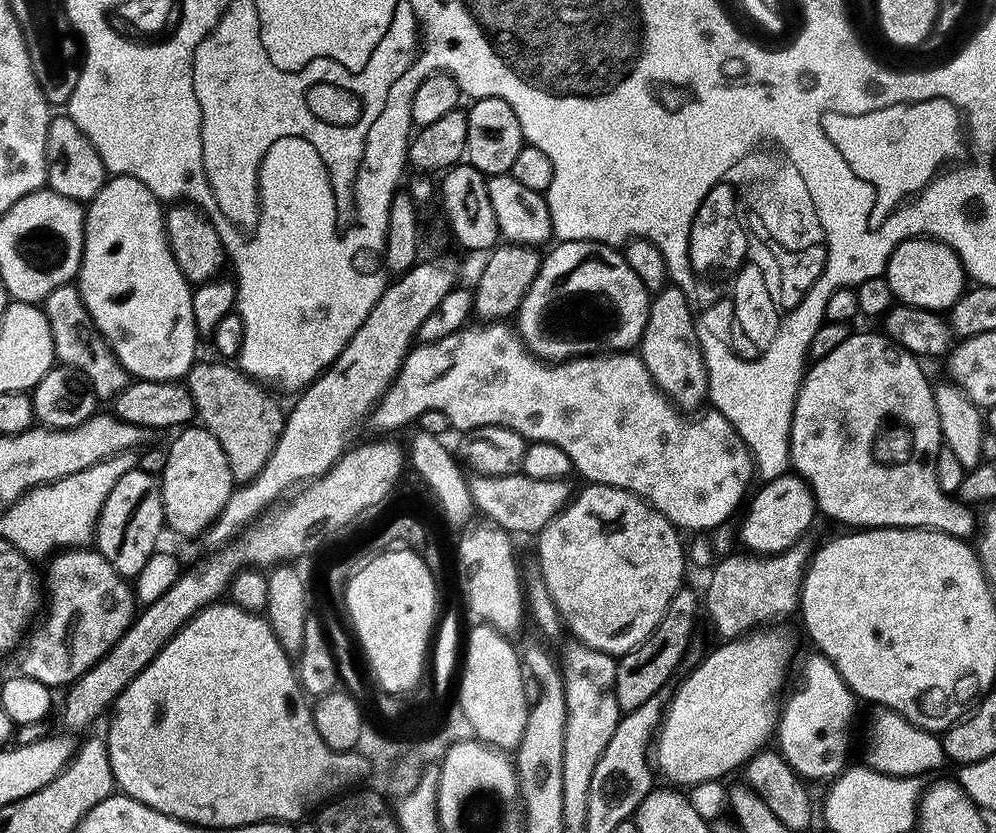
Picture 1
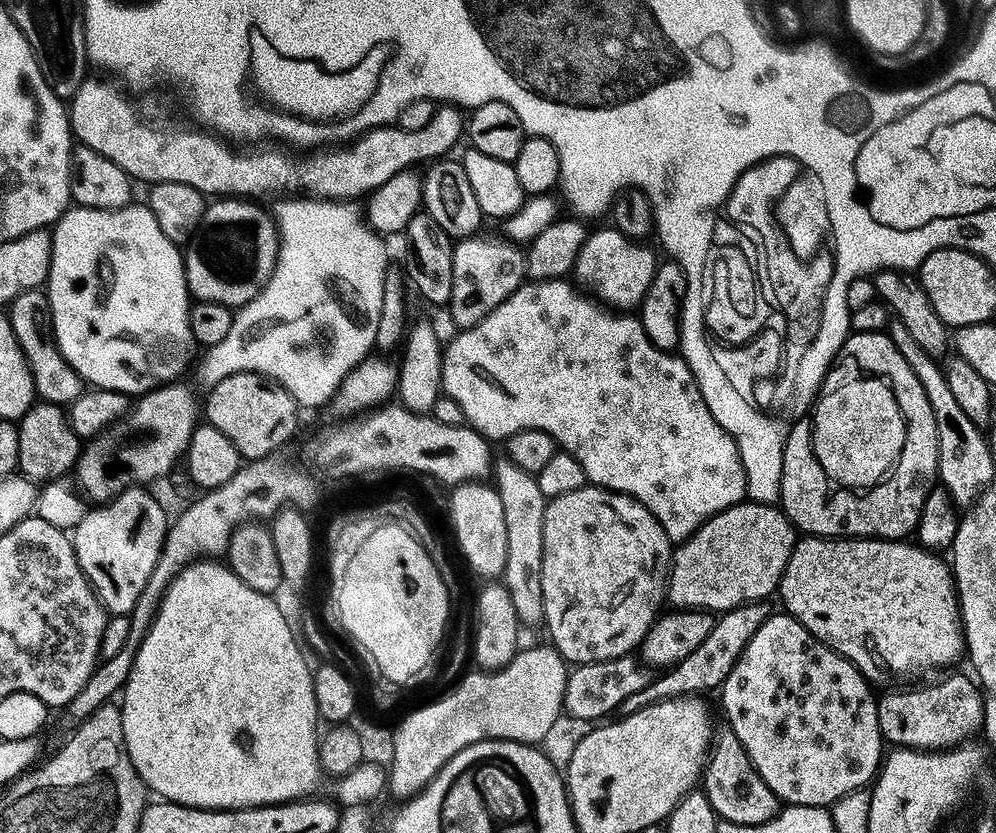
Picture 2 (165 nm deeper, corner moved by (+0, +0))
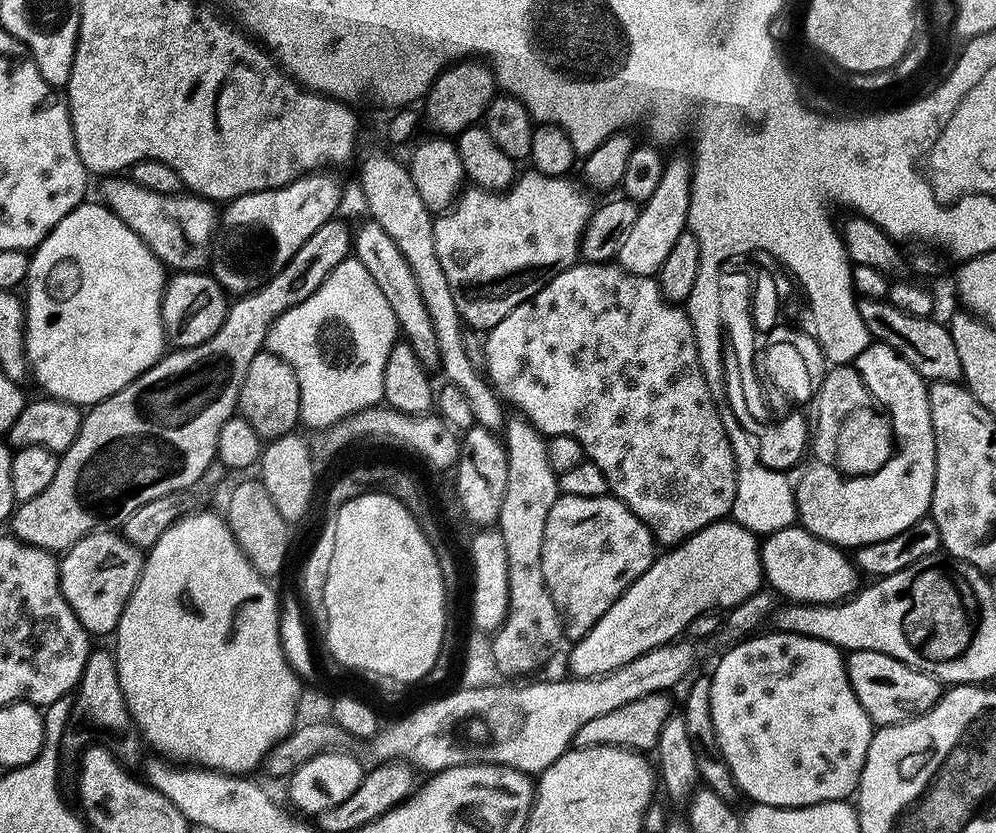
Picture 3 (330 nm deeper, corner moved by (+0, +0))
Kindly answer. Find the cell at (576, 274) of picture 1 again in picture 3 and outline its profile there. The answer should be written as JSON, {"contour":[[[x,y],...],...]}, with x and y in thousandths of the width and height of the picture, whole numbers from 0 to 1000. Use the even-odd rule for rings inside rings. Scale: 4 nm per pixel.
{"contour":[[[675,197],[675,206],[665,212],[667,221],[661,221],[663,230],[658,230],[659,240],[646,241],[640,265],[627,280],[622,291],[621,321],[638,331],[658,333],[691,268],[691,233],[695,206],[687,206],[687,197]]]}

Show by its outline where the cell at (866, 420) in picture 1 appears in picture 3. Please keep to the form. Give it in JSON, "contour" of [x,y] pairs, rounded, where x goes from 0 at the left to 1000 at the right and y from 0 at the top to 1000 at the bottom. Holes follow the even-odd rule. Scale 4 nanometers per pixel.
{"contour":[[[883,411],[872,412],[869,420],[865,420],[865,425],[861,425],[857,433],[859,448],[867,455],[868,461],[873,463],[877,480],[881,486],[894,501],[896,517],[902,525],[902,541],[897,546],[896,551],[890,555],[890,559],[886,559],[882,565],[874,567],[872,571],[848,571],[846,567],[842,567],[839,562],[834,562],[832,557],[816,556],[816,562],[811,562],[800,575],[797,581],[799,592],[799,618],[802,628],[810,639],[815,639],[822,648],[827,648],[830,653],[838,653],[844,660],[862,660],[868,653],[877,653],[878,651],[886,651],[898,646],[898,641],[906,641],[910,635],[917,634],[923,624],[929,623],[933,618],[936,607],[936,589],[938,588],[938,574],[940,573],[940,527],[938,526],[938,516],[936,515],[936,503],[934,502],[934,492],[932,491],[932,461],[929,453],[925,448],[920,447],[902,426],[894,415]]]}

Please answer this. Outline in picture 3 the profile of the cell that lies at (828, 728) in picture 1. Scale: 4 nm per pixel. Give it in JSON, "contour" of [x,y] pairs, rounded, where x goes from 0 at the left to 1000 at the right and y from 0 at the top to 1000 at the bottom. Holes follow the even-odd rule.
{"contour":[[[768,758],[766,761],[756,762],[737,776],[727,789],[718,794],[719,803],[713,807],[715,822],[713,824],[713,852],[715,854],[715,870],[719,878],[719,894],[735,926],[735,934],[739,938],[740,947],[752,956],[752,962],[761,965],[772,965],[778,970],[808,970],[814,965],[828,965],[834,960],[852,959],[851,954],[858,952],[863,944],[863,930],[869,915],[869,905],[873,900],[878,870],[865,843],[861,843],[861,833],[855,827],[855,819],[851,813],[849,788],[844,779],[836,773],[825,771],[816,764],[802,764],[792,759]]]}

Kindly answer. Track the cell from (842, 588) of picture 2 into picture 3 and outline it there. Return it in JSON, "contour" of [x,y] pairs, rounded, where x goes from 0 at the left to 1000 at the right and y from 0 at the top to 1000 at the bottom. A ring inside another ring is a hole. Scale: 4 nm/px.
{"contour":[[[805,631],[786,634],[774,640],[765,653],[765,687],[784,711],[784,717],[809,725],[838,725],[860,709],[861,682],[838,653],[822,648]]]}

